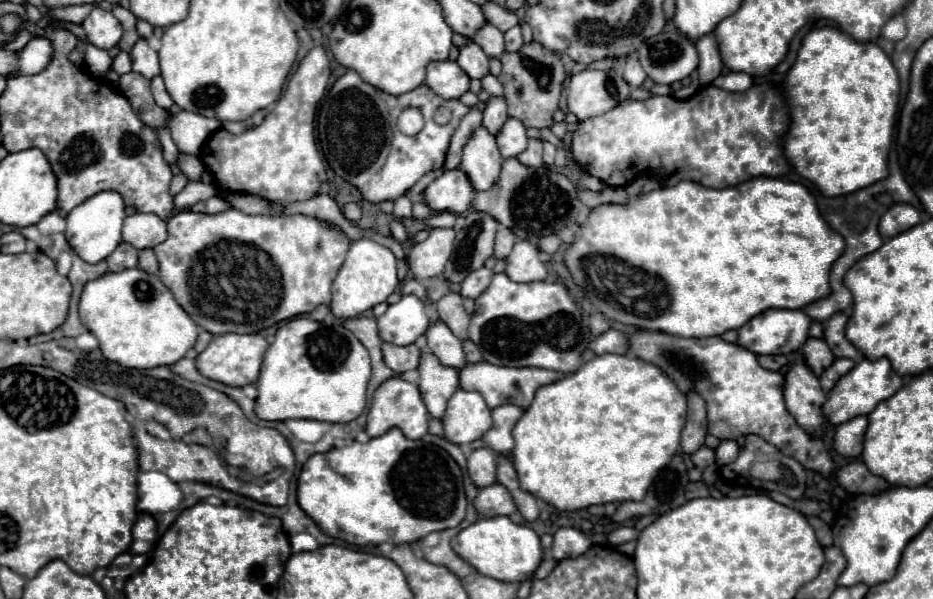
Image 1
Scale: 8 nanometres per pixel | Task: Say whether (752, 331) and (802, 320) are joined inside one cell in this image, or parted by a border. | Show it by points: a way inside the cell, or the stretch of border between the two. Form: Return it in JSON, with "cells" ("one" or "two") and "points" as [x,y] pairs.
{"cells":"one","points":[[779,317]]}

